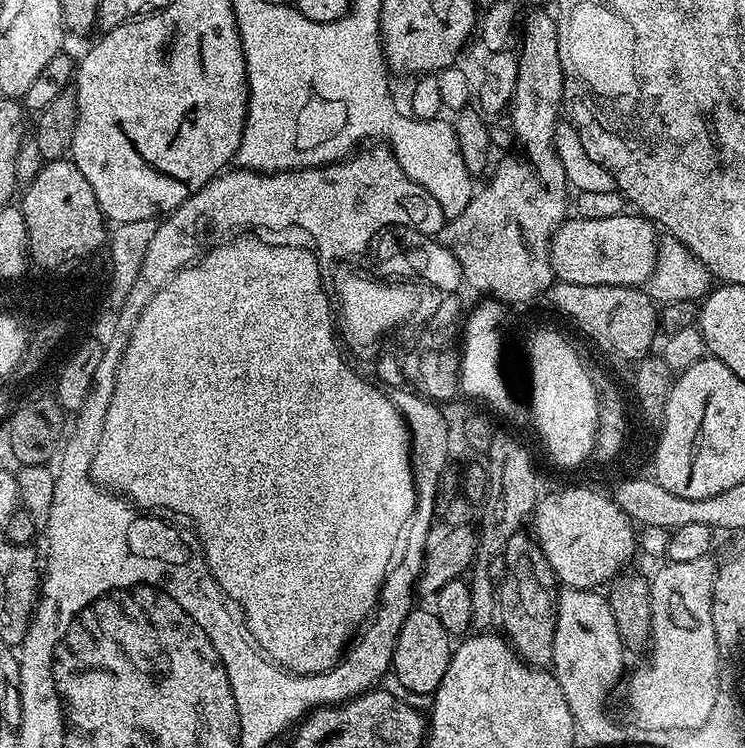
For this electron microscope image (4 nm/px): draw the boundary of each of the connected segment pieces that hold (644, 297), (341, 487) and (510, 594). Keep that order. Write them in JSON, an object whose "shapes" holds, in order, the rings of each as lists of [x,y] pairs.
{"shapes":[[[[556,282],[548,289],[546,299],[568,320],[573,320],[590,340],[600,339],[607,347],[617,350],[617,357],[637,361],[649,355],[652,339],[658,333],[658,308],[651,295],[640,288],[609,286],[591,288],[574,282]]],[[[240,234],[209,248],[199,260],[167,280],[150,298],[130,334],[126,352],[122,354],[114,382],[114,398],[110,398],[106,426],[102,426],[102,442],[98,442],[94,454],[92,477],[97,484],[123,494],[141,510],[160,510],[156,508],[162,507],[165,500],[166,511],[177,512],[192,520],[204,543],[202,555],[210,574],[225,597],[233,605],[240,604],[247,635],[272,663],[298,676],[309,676],[329,672],[338,663],[346,645],[380,603],[380,587],[388,577],[388,569],[394,563],[398,545],[416,508],[410,437],[400,412],[391,406],[385,406],[380,412],[380,396],[375,386],[367,384],[344,361],[345,353],[334,331],[334,304],[329,293],[328,296],[324,293],[317,253],[291,248],[288,244],[267,244],[256,236],[259,235]]],[[[515,532],[502,551],[504,577],[498,581],[498,624],[504,627],[503,635],[524,663],[548,666],[554,654],[558,581],[535,535],[525,532]]]]}

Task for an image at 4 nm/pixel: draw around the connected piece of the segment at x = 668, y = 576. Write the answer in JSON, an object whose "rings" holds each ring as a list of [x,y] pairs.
{"rings":[[[711,555],[703,556],[702,558],[694,558],[694,562],[668,562],[665,563],[665,568],[660,568],[656,572],[656,577],[653,575],[650,580],[652,590],[652,634],[650,637],[650,649],[652,653],[648,656],[648,661],[645,664],[640,664],[627,677],[628,680],[628,700],[632,703],[630,708],[631,715],[637,715],[641,718],[644,726],[652,728],[664,728],[665,730],[694,730],[700,728],[706,722],[710,715],[710,710],[713,709],[715,702],[715,694],[717,689],[721,687],[720,668],[716,665],[716,655],[718,649],[716,647],[717,637],[717,621],[712,618],[712,591],[714,590],[714,578],[718,567],[717,561]]]}

